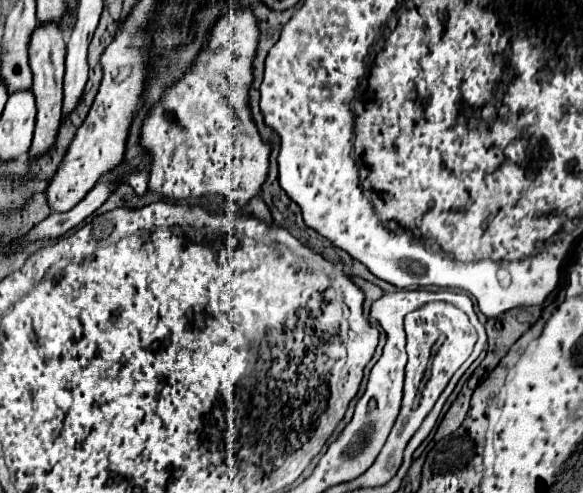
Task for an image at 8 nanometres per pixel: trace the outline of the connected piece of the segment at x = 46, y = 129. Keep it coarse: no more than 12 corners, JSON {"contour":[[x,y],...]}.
{"contour":[[56,25],[30,39],[36,127],[28,159],[56,143],[66,43]]}

